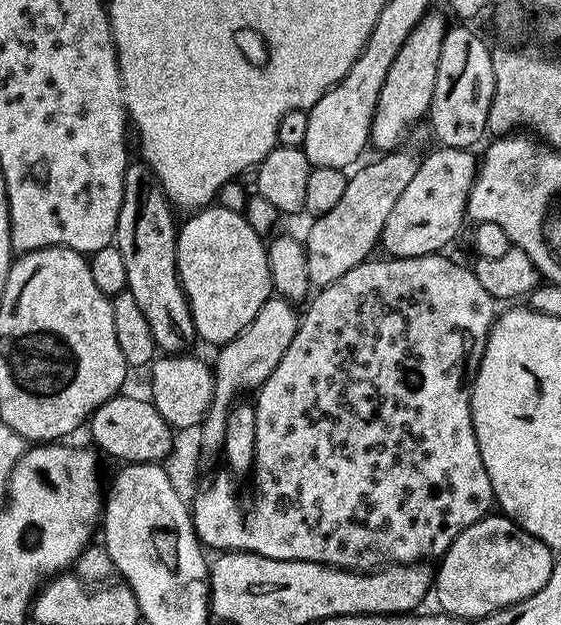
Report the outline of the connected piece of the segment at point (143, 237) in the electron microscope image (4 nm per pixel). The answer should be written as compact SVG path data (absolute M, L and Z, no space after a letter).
M143 163L129 164L126 175L124 176L124 194L122 195L122 207L118 215L118 223L116 224L116 236L114 245L122 253L123 262L126 265L126 279L128 280L126 291L130 295L134 295L134 300L138 303L138 307L142 310L142 315L146 315L146 323L150 323L150 335L154 335L154 343L157 350L163 351L168 355L183 354L185 351L191 350L192 341L197 340L196 328L194 327L194 319L192 312L188 306L188 297L184 294L184 289L180 285L180 276L176 270L176 234L178 232L177 222L172 222L173 206L170 204L167 197L164 196L164 190L156 181L156 177L152 174L151 169Z

